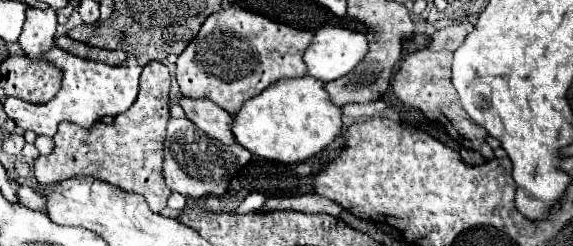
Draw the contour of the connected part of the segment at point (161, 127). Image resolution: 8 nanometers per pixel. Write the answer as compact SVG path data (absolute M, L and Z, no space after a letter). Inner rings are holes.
M154 60L154 62L148 62L140 74L140 90L138 90L138 98L136 98L134 106L128 108L126 112L118 114L114 118L114 124L102 122L100 126L92 126L92 130L84 130L82 126L76 126L74 122L62 122L58 126L58 132L54 134L56 148L52 150L52 154L40 156L38 160L34 160L34 176L36 176L38 184L46 188L46 186L60 184L74 176L94 176L102 182L118 186L120 190L144 196L146 202L150 204L152 212L160 212L162 208L166 208L168 196L172 194L172 190L166 186L164 176L162 176L164 136L166 136L166 124L170 120L168 90L170 90L170 72L160 60Z

